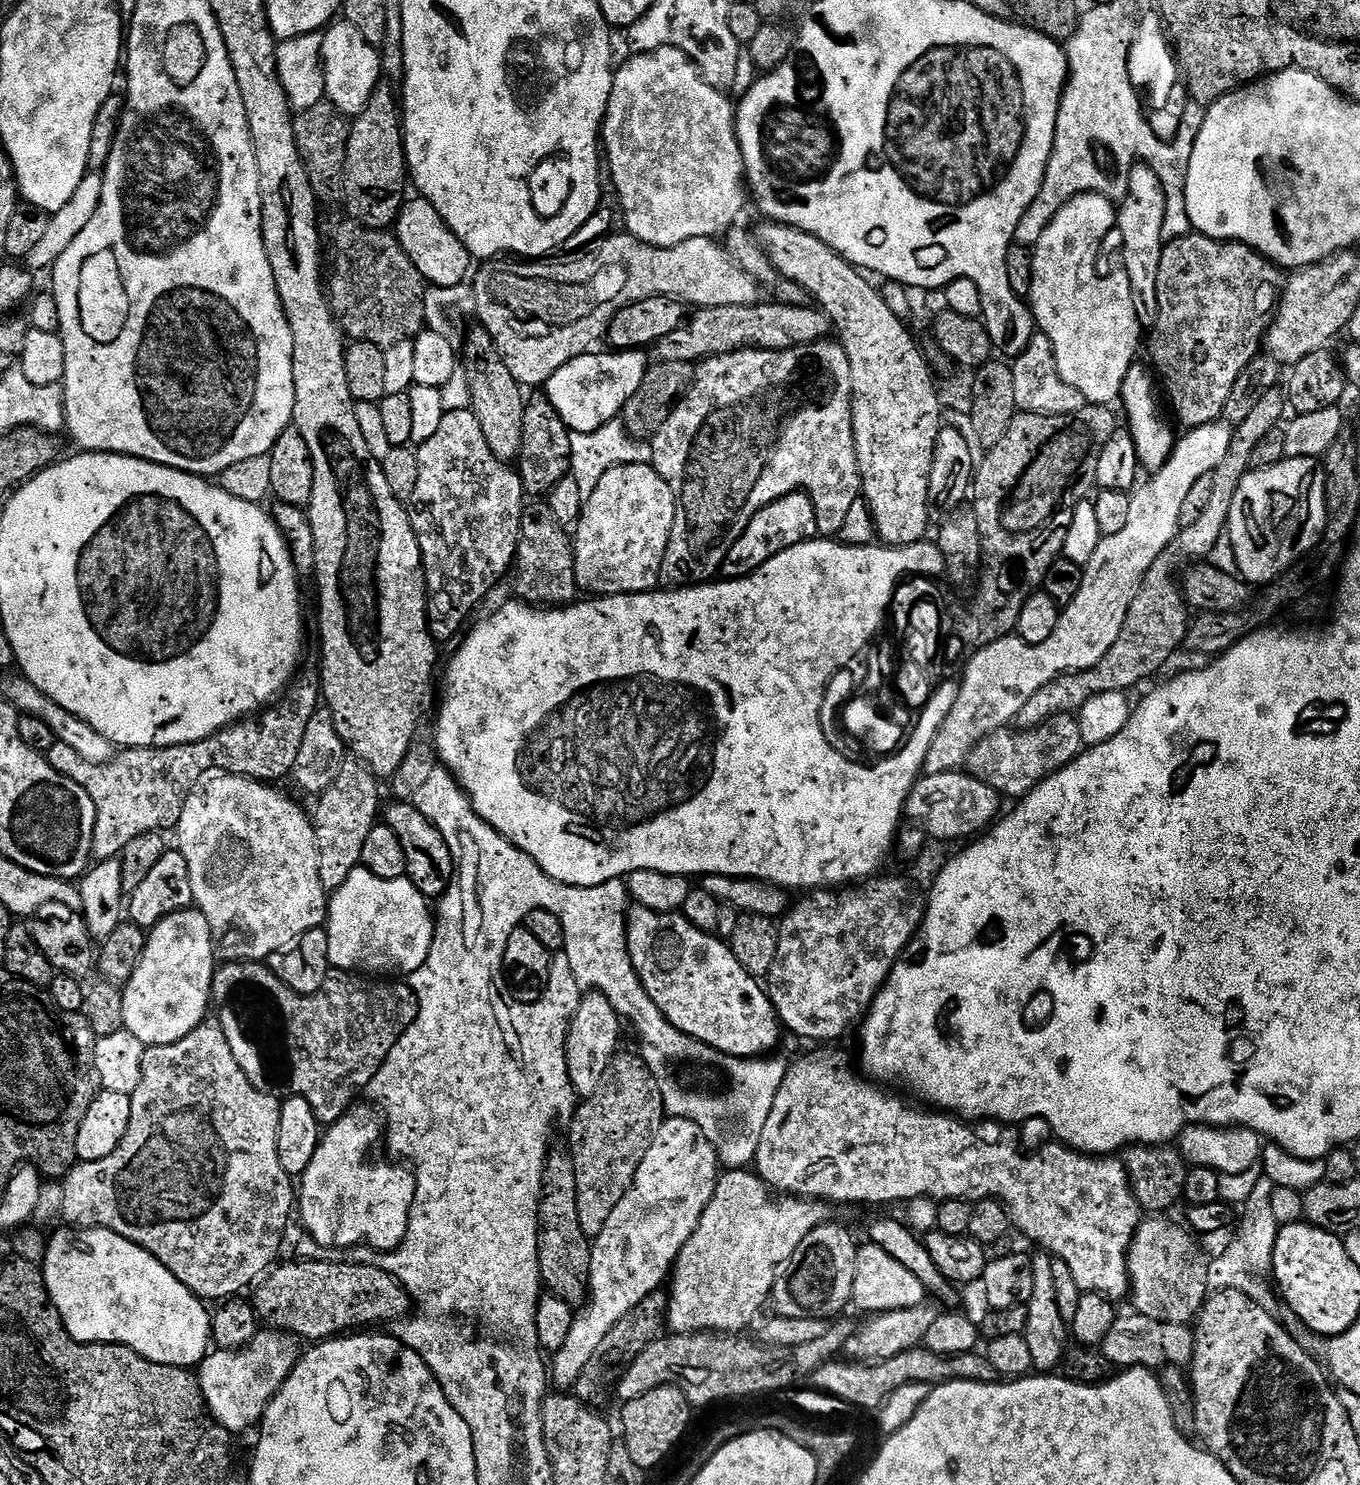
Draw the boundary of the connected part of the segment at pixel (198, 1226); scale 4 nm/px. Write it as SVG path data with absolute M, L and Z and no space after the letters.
M216 1022L198 1025L189 1036L170 1046L145 1047L141 1070L138 1090L134 1090L131 1095L130 1126L126 1126L126 1138L122 1138L118 1150L114 1150L114 1154L106 1154L106 1158L101 1160L77 1163L76 1167L63 1177L65 1197L62 1199L60 1212L63 1223L74 1228L105 1228L114 1234L122 1234L122 1238L154 1254L154 1258L158 1258L158 1262L162 1262L162 1266L166 1266L166 1270L170 1270L170 1274L174 1274L174 1278L178 1278L182 1286L189 1288L205 1302L223 1302L239 1297L243 1288L251 1289L277 1263L276 1255L280 1252L280 1243L284 1240L288 1219L291 1216L293 1219L294 1216L294 1180L286 1174L286 1170L282 1170L282 1162L278 1162L276 1149L281 1101L275 1100L275 1095L257 1091L249 1083L242 1074L242 1068L234 1062L234 1054L230 1054L226 1034L222 1034L220 1025Z

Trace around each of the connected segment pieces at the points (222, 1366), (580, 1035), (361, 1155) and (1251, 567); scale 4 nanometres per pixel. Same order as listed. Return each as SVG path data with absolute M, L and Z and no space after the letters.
M260 1330L245 1348L216 1350L205 1356L198 1365L198 1379L211 1416L233 1434L255 1429L263 1420L269 1402L300 1360L299 1346L297 1337L286 1332Z
M589 991L581 995L578 1010L568 1027L566 1042L568 1077L577 1097L583 1098L598 1090L598 1082L602 1082L602 1074L606 1074L606 1066L610 1066L613 1056L617 1055L621 1047L619 1046L620 1025L622 1025L621 1017L601 992Z
M353 1107L336 1124L327 1125L321 1135L310 1166L306 1166L304 1175L298 1180L298 1220L300 1216L309 1238L320 1248L351 1250L367 1246L376 1252L394 1252L406 1238L410 1206L416 1193L416 1177L413 1169L403 1163L371 1164L368 1161L372 1147L379 1140L381 1143L382 1120L371 1107L360 1107Z
M1286 458L1274 466L1252 468L1242 478L1238 494L1234 494L1234 506L1230 506L1228 515L1226 535L1230 538L1234 550L1236 572L1252 586L1272 583L1273 580L1285 575L1293 564L1317 551L1318 545L1324 539L1324 529L1327 526L1324 470L1319 459Z

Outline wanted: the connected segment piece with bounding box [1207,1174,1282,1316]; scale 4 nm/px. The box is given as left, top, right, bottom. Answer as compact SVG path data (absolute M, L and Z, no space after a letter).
M1262 1174L1254 1191L1242 1206L1244 1214L1236 1236L1222 1254L1216 1258L1214 1256L1209 1261L1207 1284L1211 1293L1221 1292L1223 1289L1238 1289L1239 1292L1246 1293L1248 1297L1258 1302L1267 1313L1276 1316L1280 1314L1282 1302L1268 1277L1272 1270L1274 1242L1277 1241L1280 1229L1270 1203L1274 1188L1275 1185L1270 1178Z

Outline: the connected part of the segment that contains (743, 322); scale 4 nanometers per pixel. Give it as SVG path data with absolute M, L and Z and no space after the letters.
M757 302L746 306L718 306L697 309L678 330L668 334L653 345L655 361L664 363L699 362L722 353L732 353L744 348L790 349L796 345L812 344L825 339L830 332L828 316L817 307L809 305L764 304Z

